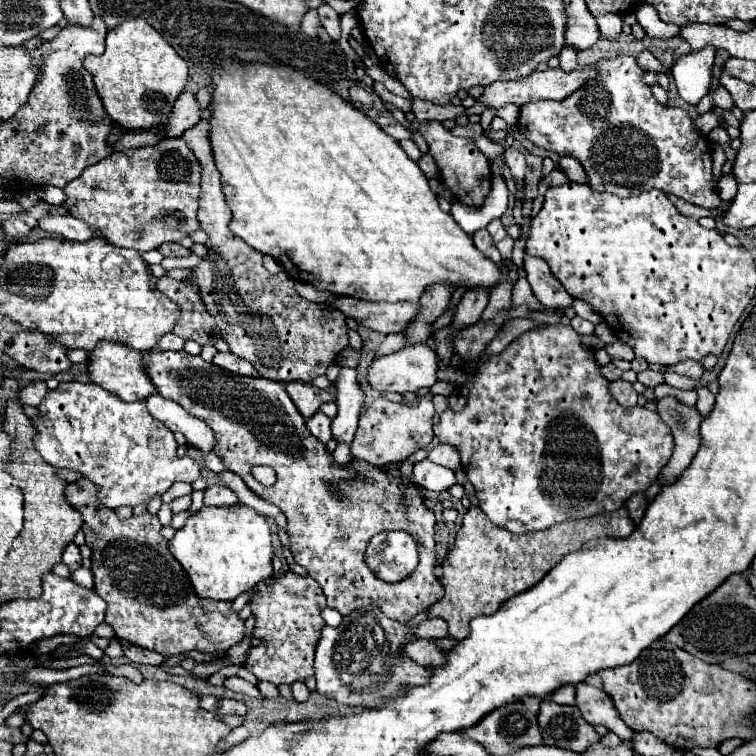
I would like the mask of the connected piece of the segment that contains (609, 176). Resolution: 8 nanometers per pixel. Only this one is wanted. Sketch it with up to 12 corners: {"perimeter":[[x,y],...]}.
{"perimeter":[[636,58],[560,102],[520,108],[590,186],[718,208],[708,140]]}

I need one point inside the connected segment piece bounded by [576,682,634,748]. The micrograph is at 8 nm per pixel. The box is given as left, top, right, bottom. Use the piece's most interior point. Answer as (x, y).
(594, 704)

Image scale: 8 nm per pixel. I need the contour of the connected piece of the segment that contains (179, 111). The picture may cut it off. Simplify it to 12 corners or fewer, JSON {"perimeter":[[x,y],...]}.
{"perimeter":[[194,92],[178,96],[158,138],[180,138],[198,124],[202,110]]}

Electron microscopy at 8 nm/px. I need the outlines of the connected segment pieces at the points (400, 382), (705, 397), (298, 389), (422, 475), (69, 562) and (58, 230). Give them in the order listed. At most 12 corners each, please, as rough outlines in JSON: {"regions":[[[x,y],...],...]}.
{"regions":[[[406,346],[368,370],[378,392],[416,392],[436,384],[436,354]],[[700,386],[696,408],[706,418],[714,408],[714,394]],[[288,382],[286,392],[308,420],[334,396],[316,386]],[[428,458],[414,466],[412,480],[432,492],[458,484],[450,468]],[[70,542],[62,554],[62,562],[70,572],[80,568],[82,556]],[[46,216],[42,230],[66,240],[86,242],[104,238],[98,228],[74,216]]]}

